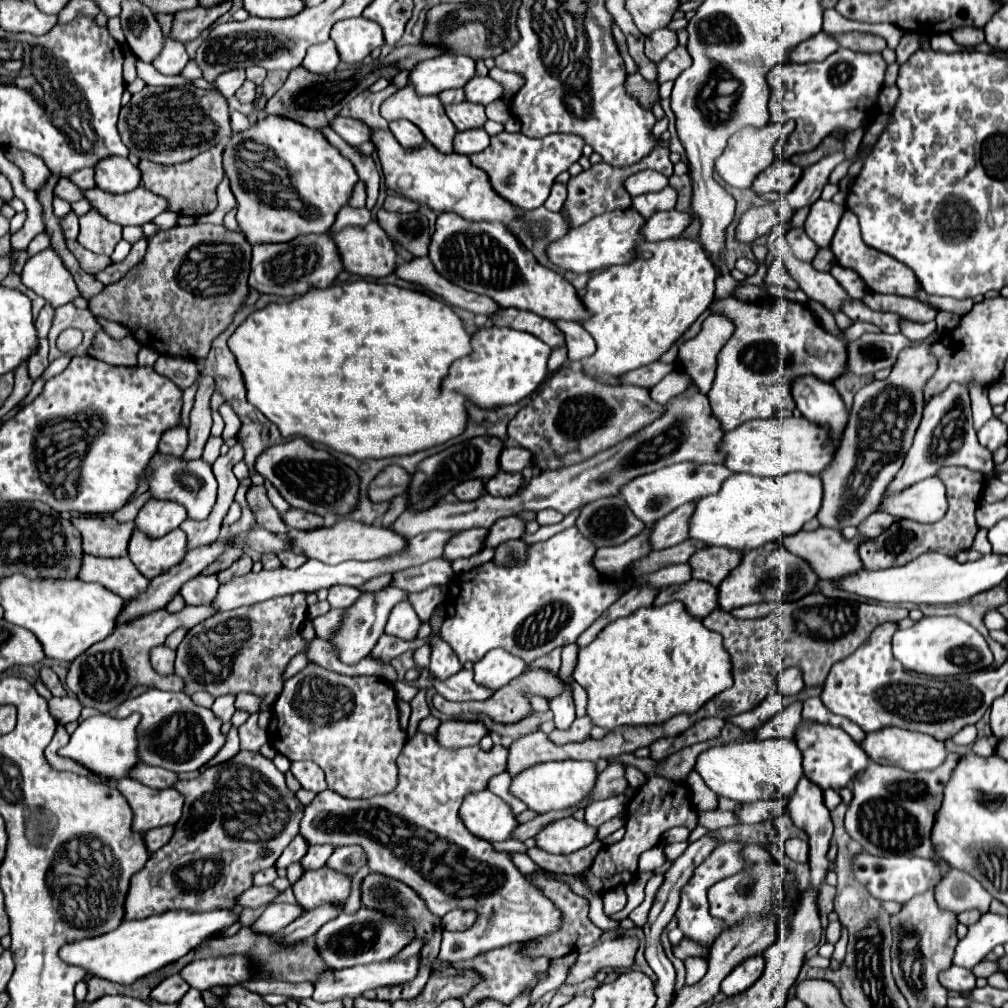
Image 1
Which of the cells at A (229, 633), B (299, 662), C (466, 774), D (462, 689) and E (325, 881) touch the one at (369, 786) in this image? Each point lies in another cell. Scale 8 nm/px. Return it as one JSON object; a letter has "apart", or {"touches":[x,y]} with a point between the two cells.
{"A":{"touches":[277,696]},"B":{"touches":[296,673]},"C":{"touches":[377,794]},"D":"apart","E":"apart"}

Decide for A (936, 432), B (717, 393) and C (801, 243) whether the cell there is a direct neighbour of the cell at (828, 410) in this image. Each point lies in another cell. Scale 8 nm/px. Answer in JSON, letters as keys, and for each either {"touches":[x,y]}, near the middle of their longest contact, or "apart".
{"A":"apart","B":{"touches":[804,375]},"C":"apart"}

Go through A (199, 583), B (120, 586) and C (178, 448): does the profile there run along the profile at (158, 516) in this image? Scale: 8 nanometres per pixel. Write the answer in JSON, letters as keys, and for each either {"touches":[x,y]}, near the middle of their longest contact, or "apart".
{"A":"apart","B":"apart","C":"apart"}

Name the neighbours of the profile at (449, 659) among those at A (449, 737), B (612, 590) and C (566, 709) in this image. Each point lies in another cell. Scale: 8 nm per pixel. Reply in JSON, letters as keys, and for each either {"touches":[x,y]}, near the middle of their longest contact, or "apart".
{"A":"apart","B":{"touches":[451,649]},"C":"apart"}

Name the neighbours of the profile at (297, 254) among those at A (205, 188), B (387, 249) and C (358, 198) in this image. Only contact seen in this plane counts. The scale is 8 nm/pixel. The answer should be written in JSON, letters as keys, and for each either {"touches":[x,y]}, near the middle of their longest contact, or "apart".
{"A":"apart","B":{"touches":[336,250]},"C":"apart"}

